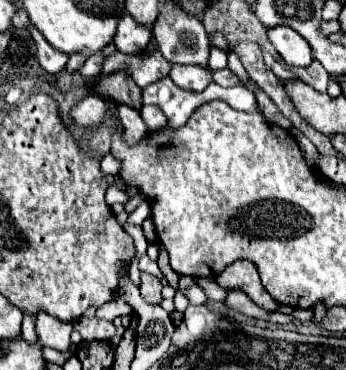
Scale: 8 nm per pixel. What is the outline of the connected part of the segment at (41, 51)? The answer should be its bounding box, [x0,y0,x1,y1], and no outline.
[30,27,68,73]

